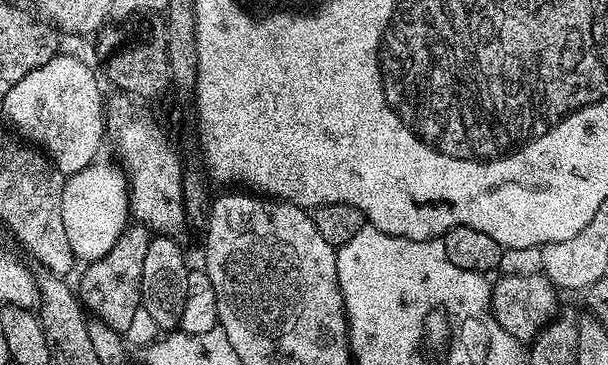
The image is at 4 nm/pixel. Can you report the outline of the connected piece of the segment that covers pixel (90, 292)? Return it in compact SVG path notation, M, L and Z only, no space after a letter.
M138 223L130 224L105 256L90 262L84 268L86 270L81 275L79 285L77 284L77 296L84 308L96 320L122 333L129 328L135 312L142 306L141 274L150 238L150 230Z

